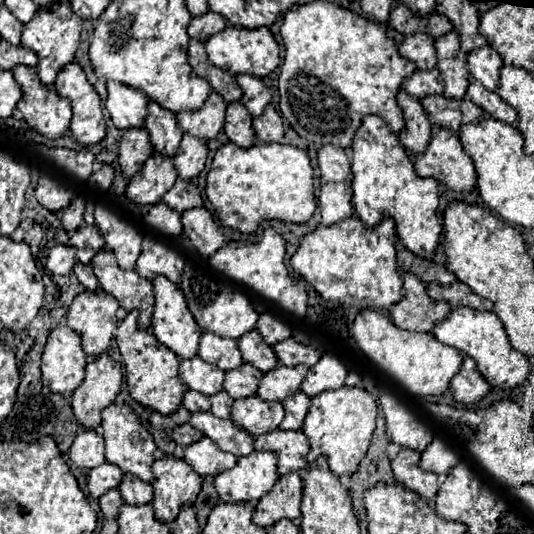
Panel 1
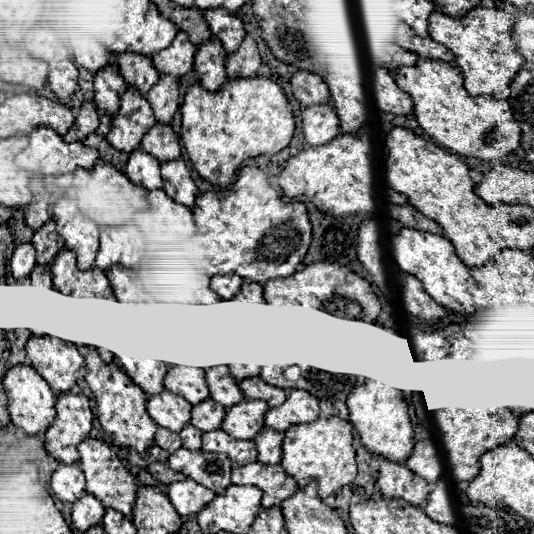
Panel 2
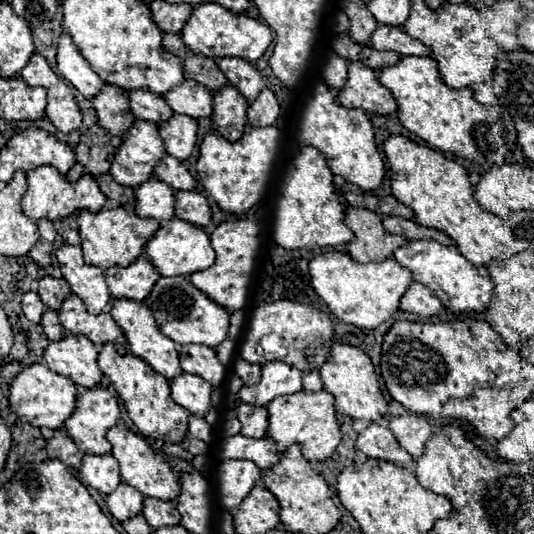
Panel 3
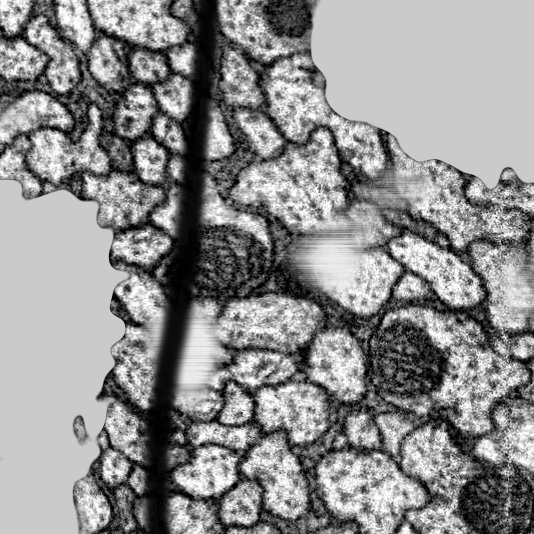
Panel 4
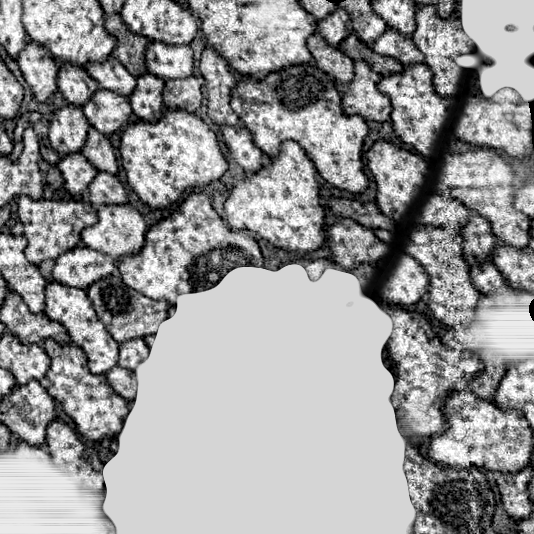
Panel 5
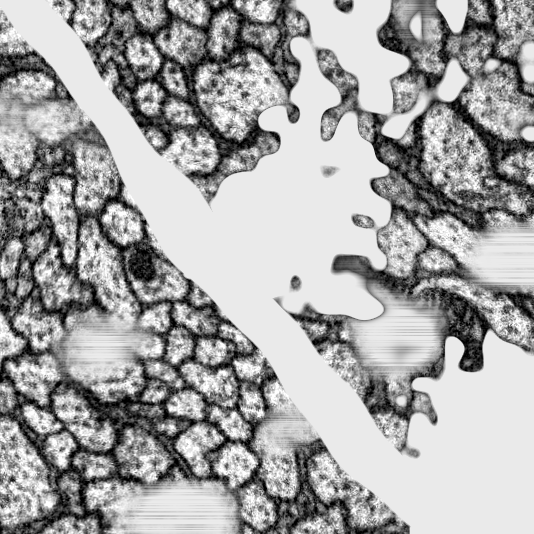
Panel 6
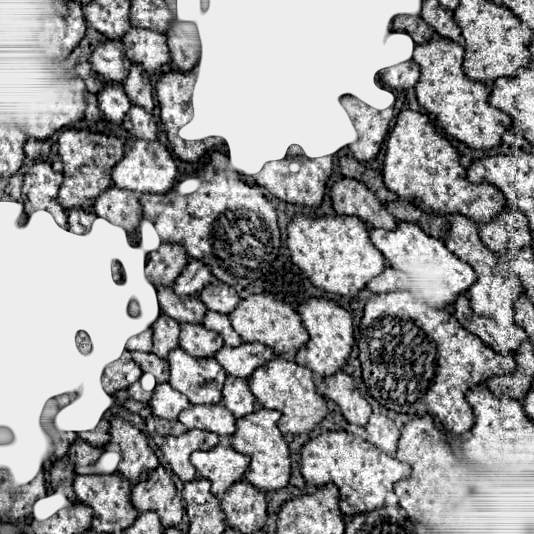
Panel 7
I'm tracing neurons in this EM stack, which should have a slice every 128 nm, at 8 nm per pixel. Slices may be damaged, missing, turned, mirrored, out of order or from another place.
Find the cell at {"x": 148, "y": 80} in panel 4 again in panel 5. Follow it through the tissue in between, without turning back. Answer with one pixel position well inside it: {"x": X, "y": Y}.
{"x": 78, "y": 88}

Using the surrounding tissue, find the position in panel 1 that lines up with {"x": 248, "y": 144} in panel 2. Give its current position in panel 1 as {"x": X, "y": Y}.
{"x": 268, "y": 192}

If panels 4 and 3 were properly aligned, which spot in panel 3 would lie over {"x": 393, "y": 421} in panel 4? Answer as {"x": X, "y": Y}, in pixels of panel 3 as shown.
{"x": 406, "y": 419}

